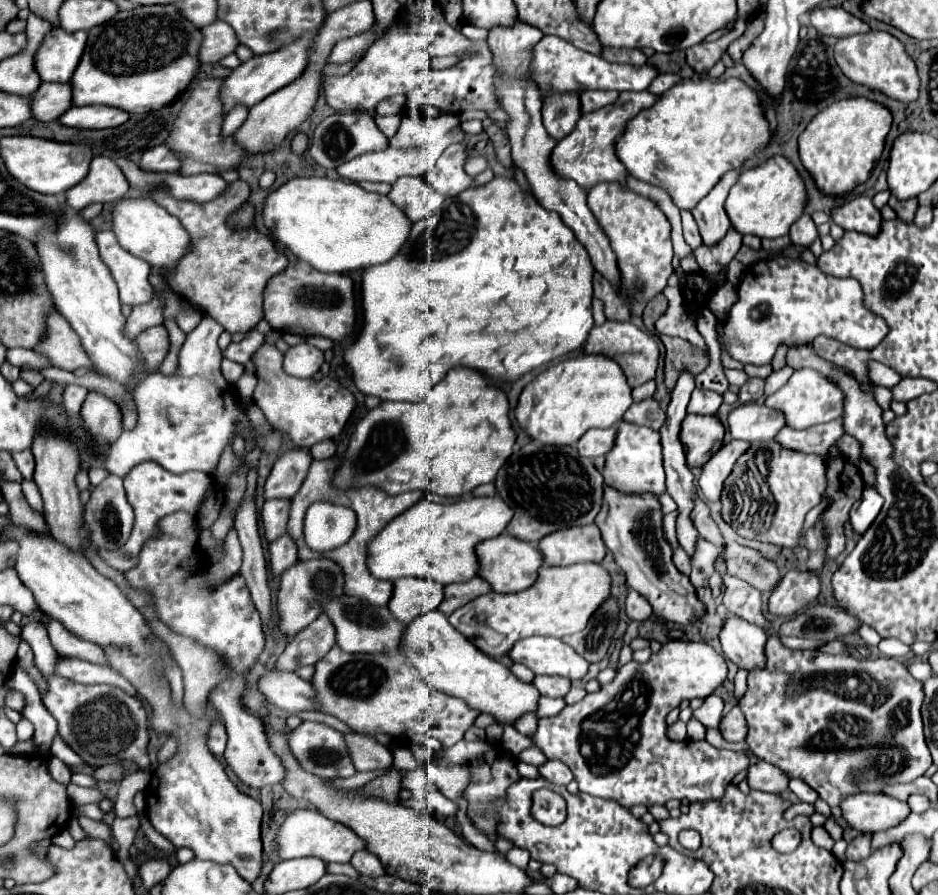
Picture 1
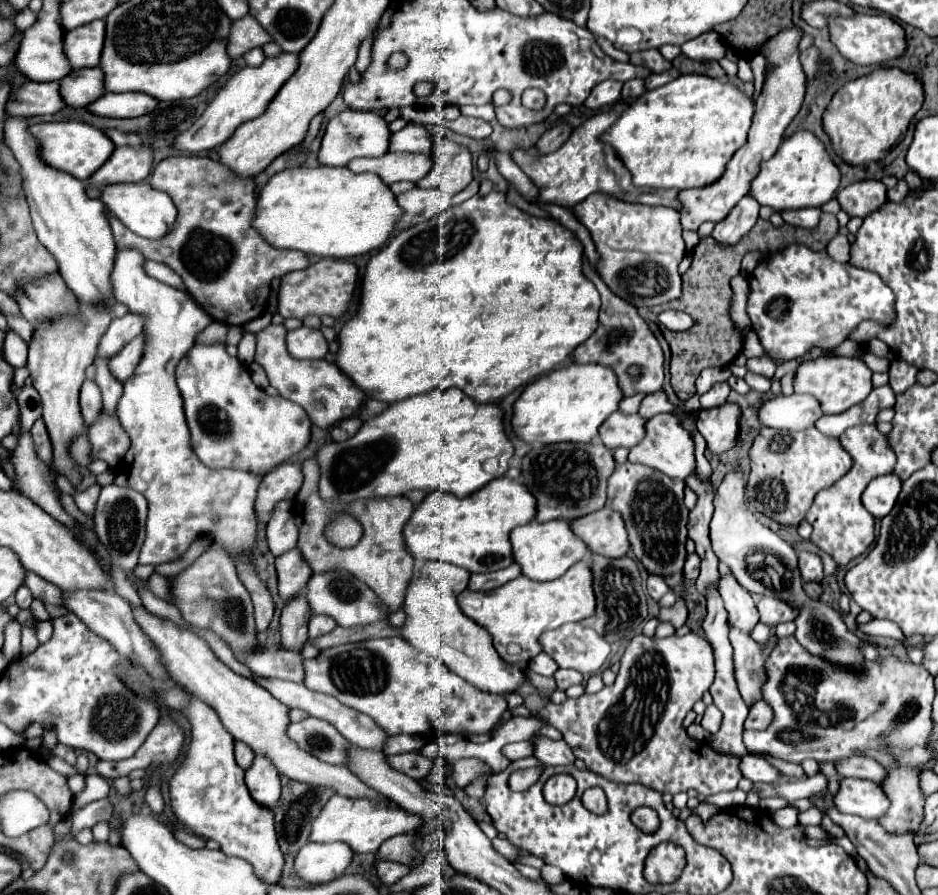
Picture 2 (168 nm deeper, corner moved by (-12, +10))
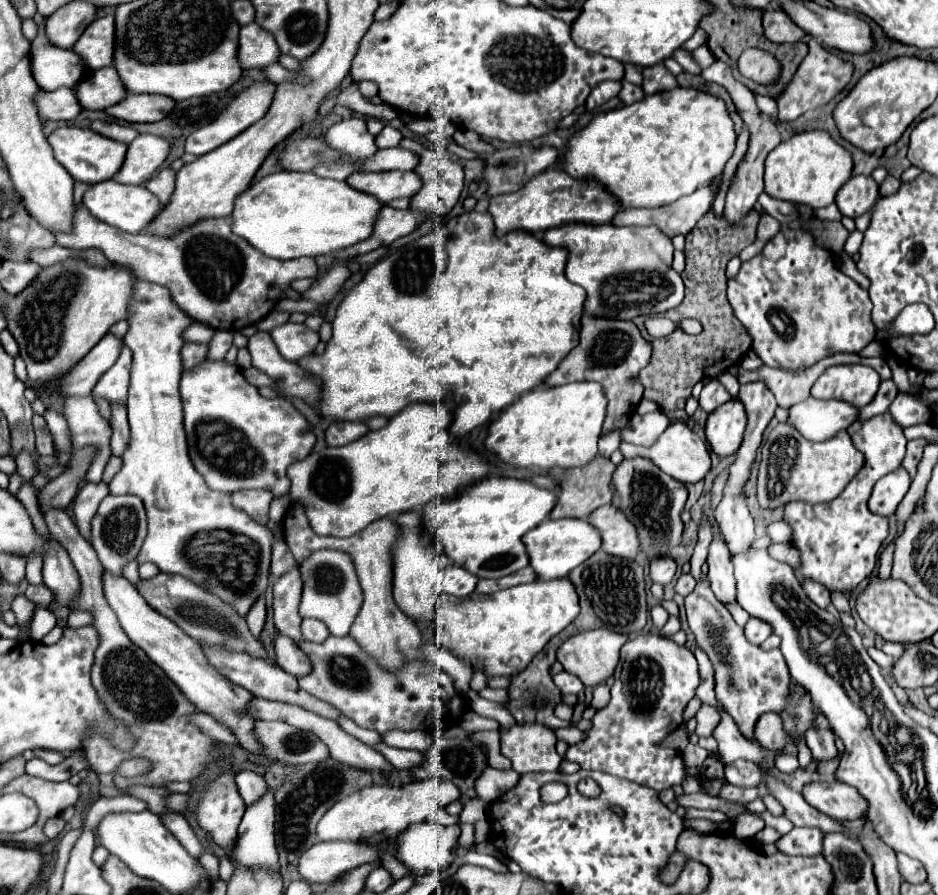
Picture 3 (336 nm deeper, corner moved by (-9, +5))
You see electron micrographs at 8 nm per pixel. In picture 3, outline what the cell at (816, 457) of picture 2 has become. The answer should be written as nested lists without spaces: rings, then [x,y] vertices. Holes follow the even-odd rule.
[[[777,424],[775,430],[763,442],[763,458],[759,464],[757,496],[761,508],[785,506],[791,500],[819,504],[839,496],[849,480],[863,468],[865,460],[851,444],[847,432],[839,432],[835,438],[815,444],[805,440],[791,424]]]

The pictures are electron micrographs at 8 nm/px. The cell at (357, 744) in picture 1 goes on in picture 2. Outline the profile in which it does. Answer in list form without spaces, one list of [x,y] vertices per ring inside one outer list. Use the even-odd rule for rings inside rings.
[[[260,679],[258,685],[266,687],[276,699],[280,699],[282,703],[286,703],[288,707],[298,707],[298,709],[304,709],[308,715],[312,717],[318,717],[318,719],[326,719],[328,723],[332,723],[352,745],[360,747],[360,749],[374,749],[374,751],[382,751],[388,737],[386,731],[382,731],[382,727],[378,727],[374,723],[374,719],[370,719],[368,715],[362,715],[346,705],[342,705],[338,699],[330,697],[330,695],[322,695],[322,693],[316,693],[316,691],[310,691],[306,685],[302,683],[290,683],[290,681],[282,681],[282,679]]]

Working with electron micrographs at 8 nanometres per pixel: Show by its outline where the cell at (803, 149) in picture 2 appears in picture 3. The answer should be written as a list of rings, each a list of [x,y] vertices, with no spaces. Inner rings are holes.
[[[811,130],[783,140],[765,160],[765,192],[777,200],[825,208],[833,204],[837,190],[851,178],[853,156],[827,130]]]

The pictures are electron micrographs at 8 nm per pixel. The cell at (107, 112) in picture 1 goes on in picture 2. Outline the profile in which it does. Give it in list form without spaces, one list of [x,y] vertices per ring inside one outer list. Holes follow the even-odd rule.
[[[104,93],[86,109],[102,117],[140,117],[156,109],[156,99],[146,93]]]

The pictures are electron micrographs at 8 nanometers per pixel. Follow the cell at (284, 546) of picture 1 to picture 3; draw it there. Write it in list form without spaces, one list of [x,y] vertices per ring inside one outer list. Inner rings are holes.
[[[297,568],[283,574],[273,584],[275,628],[279,634],[287,634],[293,640],[301,640],[301,616],[299,616],[301,586],[303,582]]]

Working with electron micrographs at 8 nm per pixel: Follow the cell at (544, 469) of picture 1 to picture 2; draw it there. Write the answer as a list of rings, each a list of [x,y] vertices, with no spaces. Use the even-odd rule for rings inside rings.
[[[534,443],[522,457],[520,483],[536,497],[536,521],[572,521],[604,507],[606,483],[614,467],[612,451],[602,443]]]

